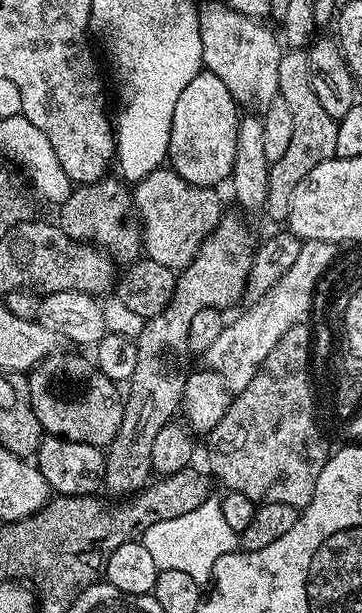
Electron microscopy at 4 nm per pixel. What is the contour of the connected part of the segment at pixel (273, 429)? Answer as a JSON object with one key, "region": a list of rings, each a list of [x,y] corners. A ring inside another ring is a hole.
{"region":[[[307,324],[293,326],[285,332],[285,336],[281,336],[281,340],[277,340],[277,345],[273,347],[273,352],[269,352],[269,356],[265,356],[265,360],[259,366],[257,376],[253,376],[253,380],[249,380],[249,388],[238,391],[232,397],[229,404],[229,412],[225,412],[225,416],[221,416],[221,420],[217,424],[217,428],[213,428],[211,433],[206,435],[207,442],[207,462],[210,473],[213,475],[214,481],[223,485],[224,491],[232,490],[233,492],[241,492],[241,496],[249,496],[249,500],[253,500],[257,504],[289,504],[296,508],[308,506],[313,500],[315,489],[317,488],[317,476],[321,476],[321,468],[325,468],[329,457],[329,448],[323,444],[323,440],[318,436],[318,430],[312,426],[311,421],[311,398],[307,384],[307,373],[311,370],[311,346],[312,346],[312,327]]]}

